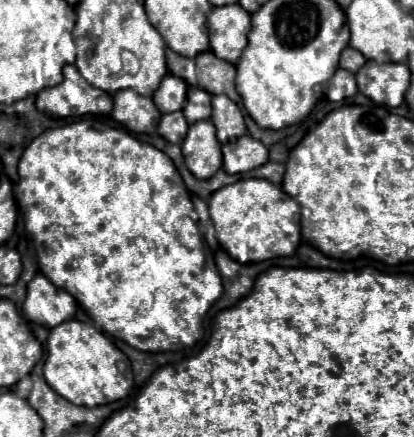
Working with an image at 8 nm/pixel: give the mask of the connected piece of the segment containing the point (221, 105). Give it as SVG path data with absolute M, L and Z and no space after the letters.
M225 94L213 96L213 116L211 122L217 128L217 138L221 144L239 138L241 134L247 132L243 114L239 110L239 106Z

